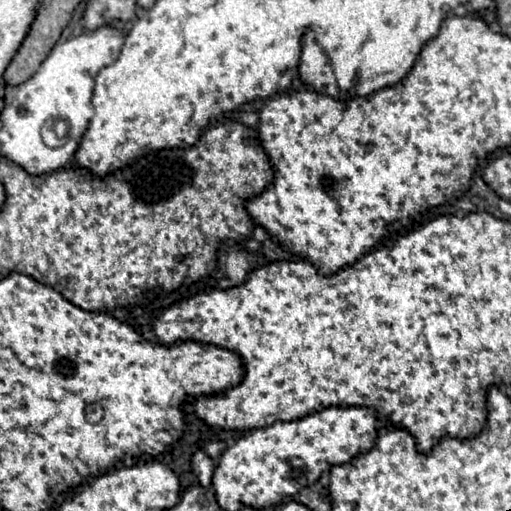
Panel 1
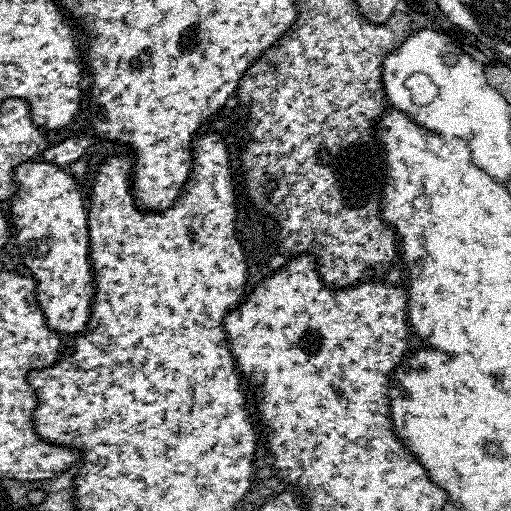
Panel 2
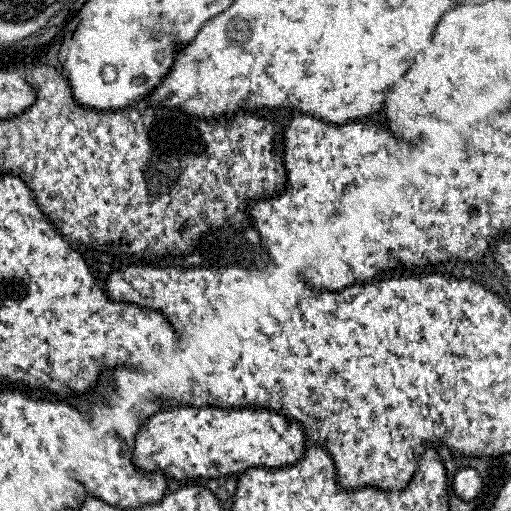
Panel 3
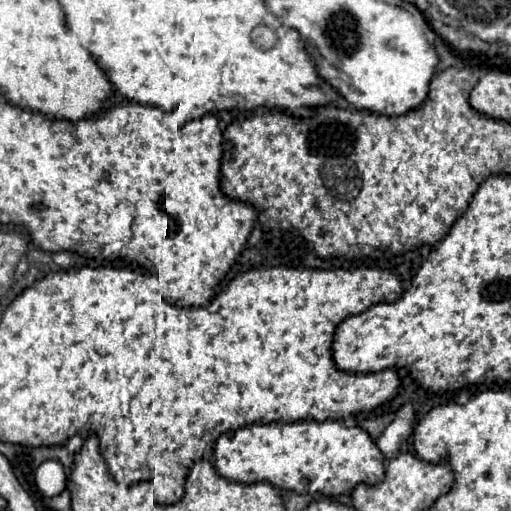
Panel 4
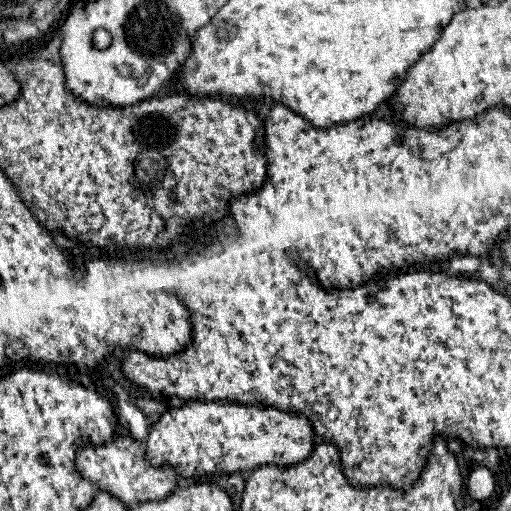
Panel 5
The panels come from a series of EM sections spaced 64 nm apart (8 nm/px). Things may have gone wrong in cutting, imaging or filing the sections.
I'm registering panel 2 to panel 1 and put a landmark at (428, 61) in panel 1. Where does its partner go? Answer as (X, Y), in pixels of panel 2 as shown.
(407, 466)

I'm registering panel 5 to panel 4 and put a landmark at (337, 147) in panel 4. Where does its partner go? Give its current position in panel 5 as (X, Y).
(152, 141)

